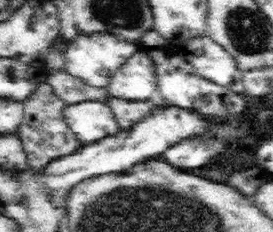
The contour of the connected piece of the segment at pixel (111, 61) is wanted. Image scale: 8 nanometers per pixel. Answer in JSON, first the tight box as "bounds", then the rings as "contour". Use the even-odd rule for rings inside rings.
{"bounds":[63,33,139,86],"contour":[[[94,33],[81,35],[76,40],[68,41],[63,54],[68,73],[82,78],[84,82],[92,86],[108,86],[113,78],[113,73],[137,52],[136,49],[139,47],[116,38],[116,35]]]}

